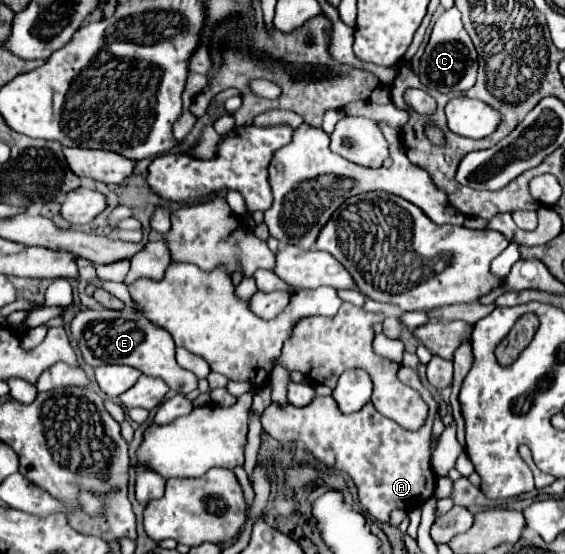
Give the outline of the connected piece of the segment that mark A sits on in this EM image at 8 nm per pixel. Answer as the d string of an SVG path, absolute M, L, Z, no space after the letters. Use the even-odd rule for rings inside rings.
M400 367L400 381L416 389L428 405L428 417L418 431L398 427L396 421L382 417L372 403L364 405L352 415L344 415L332 397L314 397L314 401L306 407L278 407L276 403L272 403L262 415L262 427L284 449L292 449L292 445L302 443L304 451L308 451L318 463L324 463L328 469L350 475L358 489L358 499L362 507L374 519L386 523L390 511L410 511L414 507L420 507L428 497L434 495L430 447L436 401L430 391L420 383L418 373L410 367Z

